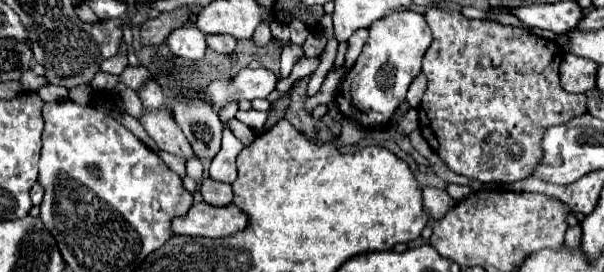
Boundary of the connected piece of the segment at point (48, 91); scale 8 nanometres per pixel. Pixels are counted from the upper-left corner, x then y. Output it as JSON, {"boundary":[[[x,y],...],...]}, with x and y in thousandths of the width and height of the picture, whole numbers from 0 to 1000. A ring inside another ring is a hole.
{"boundary":[[[78,309],[75,324],[68,324],[68,331],[65,331],[65,353],[71,360],[71,375],[91,375],[91,368],[108,368],[108,360],[114,360],[108,324],[98,324],[98,316],[88,316],[88,309]]]}

